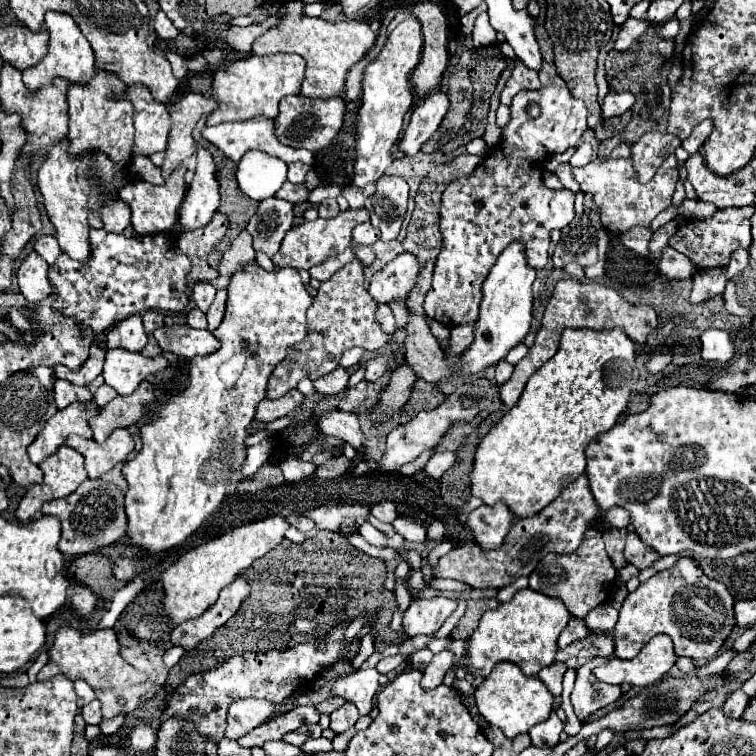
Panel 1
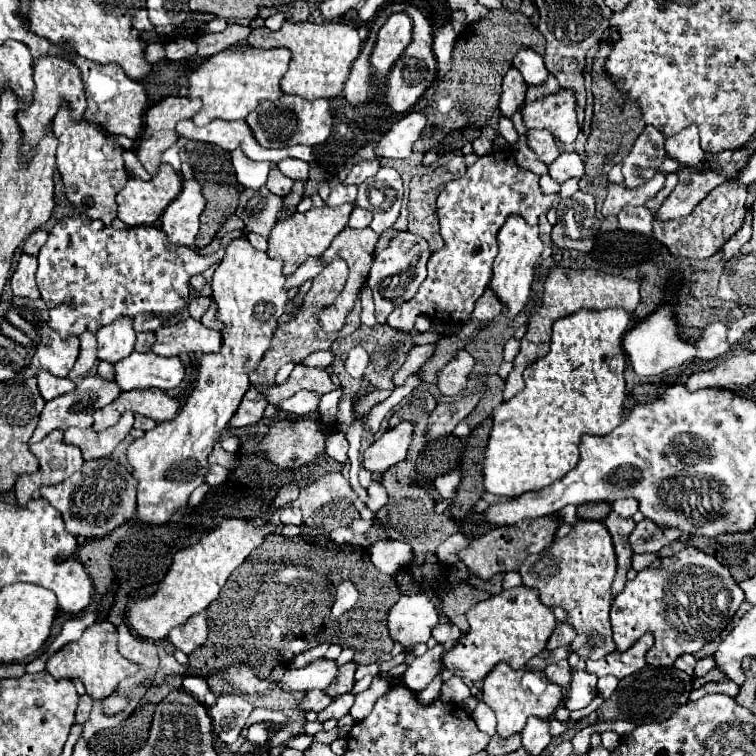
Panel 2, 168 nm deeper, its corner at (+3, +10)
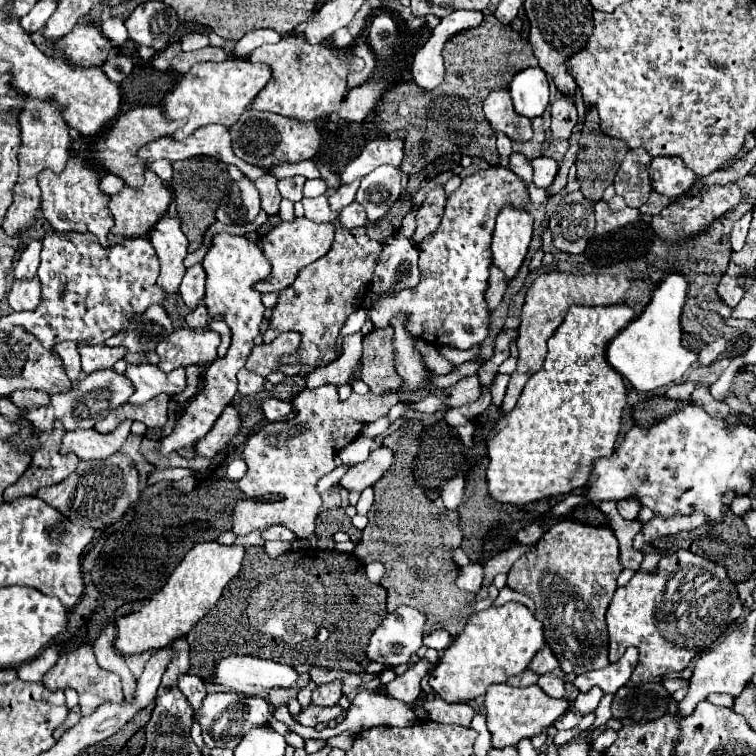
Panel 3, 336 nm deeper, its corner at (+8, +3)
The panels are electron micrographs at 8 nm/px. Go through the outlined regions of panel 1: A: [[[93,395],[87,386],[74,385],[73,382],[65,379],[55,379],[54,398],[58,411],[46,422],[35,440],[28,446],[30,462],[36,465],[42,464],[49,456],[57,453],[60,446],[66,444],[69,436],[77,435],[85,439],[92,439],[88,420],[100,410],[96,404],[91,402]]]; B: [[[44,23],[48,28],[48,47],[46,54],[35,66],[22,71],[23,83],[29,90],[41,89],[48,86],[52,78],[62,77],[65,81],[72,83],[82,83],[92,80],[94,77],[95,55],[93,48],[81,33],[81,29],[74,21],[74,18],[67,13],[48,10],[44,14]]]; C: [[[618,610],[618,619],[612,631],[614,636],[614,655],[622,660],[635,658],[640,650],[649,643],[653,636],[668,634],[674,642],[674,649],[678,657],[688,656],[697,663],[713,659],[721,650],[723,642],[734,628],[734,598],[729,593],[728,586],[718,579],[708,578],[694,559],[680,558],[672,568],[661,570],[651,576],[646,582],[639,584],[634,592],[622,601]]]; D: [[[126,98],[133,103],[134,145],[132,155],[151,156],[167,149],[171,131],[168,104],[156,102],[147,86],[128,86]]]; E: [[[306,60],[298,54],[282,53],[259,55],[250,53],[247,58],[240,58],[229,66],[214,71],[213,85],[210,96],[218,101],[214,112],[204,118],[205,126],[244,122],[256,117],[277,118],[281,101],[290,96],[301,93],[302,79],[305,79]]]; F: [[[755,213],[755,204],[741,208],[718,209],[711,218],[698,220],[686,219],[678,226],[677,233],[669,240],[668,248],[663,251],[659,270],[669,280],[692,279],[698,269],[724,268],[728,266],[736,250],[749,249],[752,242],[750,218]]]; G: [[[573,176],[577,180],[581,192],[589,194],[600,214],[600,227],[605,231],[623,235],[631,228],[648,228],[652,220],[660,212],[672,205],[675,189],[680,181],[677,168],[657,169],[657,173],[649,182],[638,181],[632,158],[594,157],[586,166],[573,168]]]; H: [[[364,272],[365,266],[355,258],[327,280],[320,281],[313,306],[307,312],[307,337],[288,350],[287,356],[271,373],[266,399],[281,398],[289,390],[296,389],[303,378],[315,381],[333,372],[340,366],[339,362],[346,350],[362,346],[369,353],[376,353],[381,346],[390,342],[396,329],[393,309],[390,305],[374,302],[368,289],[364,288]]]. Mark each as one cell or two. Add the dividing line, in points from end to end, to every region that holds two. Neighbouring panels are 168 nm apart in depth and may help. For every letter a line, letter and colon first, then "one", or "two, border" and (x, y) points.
A: two, border (90, 401), (73, 401), (58, 410)
B: one
C: one
D: one
E: one
F: two, border (668, 247), (680, 251), (697, 269)
G: one
H: two, border (378, 303), (375, 319), (390, 336)

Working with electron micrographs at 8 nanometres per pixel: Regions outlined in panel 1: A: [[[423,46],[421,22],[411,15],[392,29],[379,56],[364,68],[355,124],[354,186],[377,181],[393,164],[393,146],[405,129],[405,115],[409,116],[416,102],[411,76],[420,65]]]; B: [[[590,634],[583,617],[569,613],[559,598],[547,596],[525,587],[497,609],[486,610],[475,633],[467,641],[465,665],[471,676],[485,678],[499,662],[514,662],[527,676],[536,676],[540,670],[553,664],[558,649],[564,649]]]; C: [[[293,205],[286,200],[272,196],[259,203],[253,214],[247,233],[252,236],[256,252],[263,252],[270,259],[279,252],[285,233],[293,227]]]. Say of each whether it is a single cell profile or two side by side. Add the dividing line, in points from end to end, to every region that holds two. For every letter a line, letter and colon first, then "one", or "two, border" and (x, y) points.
A: one
B: two, border (572, 616), (557, 638), (558, 648)
C: one

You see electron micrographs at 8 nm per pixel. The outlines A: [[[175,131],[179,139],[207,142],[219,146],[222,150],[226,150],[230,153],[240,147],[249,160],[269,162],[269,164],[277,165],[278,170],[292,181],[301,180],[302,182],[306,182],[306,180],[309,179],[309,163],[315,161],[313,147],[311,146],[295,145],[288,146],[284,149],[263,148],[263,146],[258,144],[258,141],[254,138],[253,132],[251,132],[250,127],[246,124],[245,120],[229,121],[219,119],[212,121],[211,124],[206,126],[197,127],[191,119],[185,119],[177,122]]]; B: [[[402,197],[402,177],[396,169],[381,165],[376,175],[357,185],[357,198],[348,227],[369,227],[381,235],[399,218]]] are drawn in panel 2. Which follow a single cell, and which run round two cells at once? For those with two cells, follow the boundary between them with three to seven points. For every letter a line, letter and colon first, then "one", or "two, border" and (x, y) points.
A: two, border (308, 163), (296, 157), (286, 157), (277, 165)
B: two, border (355, 205), (363, 207), (370, 213), (372, 217), (368, 224), (369, 226)

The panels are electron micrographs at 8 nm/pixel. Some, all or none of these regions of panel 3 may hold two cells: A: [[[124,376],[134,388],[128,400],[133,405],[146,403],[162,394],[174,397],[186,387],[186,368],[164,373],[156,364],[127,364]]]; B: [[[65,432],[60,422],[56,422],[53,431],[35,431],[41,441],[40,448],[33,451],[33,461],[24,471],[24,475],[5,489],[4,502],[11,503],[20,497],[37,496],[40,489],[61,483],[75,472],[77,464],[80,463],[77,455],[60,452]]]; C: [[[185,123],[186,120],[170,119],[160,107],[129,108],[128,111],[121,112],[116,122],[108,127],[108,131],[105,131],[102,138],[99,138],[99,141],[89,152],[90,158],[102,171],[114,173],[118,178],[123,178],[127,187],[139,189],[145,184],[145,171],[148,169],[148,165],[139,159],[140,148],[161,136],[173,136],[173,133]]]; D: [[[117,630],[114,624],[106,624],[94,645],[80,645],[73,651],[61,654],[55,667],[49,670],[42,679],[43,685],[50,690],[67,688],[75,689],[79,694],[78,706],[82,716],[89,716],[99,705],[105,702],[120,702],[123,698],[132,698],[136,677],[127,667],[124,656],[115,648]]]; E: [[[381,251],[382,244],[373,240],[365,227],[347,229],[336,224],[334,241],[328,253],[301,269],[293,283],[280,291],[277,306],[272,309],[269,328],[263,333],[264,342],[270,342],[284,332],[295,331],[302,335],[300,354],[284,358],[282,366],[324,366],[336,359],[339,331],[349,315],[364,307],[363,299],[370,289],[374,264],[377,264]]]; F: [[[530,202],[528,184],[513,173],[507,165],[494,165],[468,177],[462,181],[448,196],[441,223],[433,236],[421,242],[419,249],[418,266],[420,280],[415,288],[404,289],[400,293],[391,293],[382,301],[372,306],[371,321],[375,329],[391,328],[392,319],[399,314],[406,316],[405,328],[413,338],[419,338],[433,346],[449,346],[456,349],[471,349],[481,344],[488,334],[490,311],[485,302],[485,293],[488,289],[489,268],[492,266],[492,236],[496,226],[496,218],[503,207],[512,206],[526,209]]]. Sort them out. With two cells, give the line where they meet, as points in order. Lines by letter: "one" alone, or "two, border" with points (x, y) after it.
A: one
B: one
C: one
D: two, border (92, 646), (96, 662), (102, 668), (111, 670), (119, 677), (121, 690), (125, 696)
E: one
F: one

